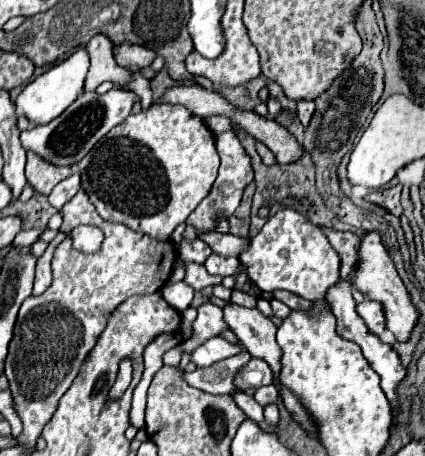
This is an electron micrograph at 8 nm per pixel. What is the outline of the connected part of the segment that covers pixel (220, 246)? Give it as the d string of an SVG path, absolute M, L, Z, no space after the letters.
M210 231L210 233L198 233L198 237L202 241L206 241L214 253L222 255L222 257L240 257L240 253L244 253L250 245L248 239L240 239L232 233L216 233L216 231Z

